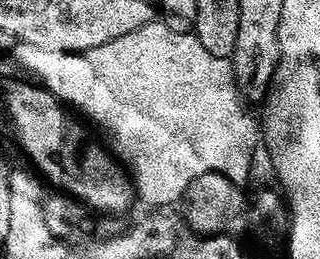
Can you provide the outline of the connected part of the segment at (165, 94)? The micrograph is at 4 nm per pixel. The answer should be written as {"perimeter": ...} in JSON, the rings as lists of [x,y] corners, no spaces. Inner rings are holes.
{"perimeter":[[[153,19],[148,24],[138,27],[138,31],[130,31],[130,35],[122,35],[110,43],[102,43],[102,47],[87,49],[85,53],[46,51],[42,47],[34,47],[33,45],[24,45],[21,50],[21,53],[16,57],[16,61],[29,73],[25,73],[29,78],[35,79],[44,88],[49,89],[61,103],[75,110],[89,126],[97,125],[104,132],[105,138],[103,137],[103,140],[106,142],[107,148],[115,154],[119,164],[127,169],[128,175],[132,179],[135,196],[139,200],[141,197],[146,204],[152,205],[148,207],[172,207],[175,201],[177,204],[183,198],[184,192],[187,191],[190,183],[193,183],[198,176],[206,175],[207,172],[216,172],[239,186],[243,186],[245,184],[244,180],[251,175],[252,156],[258,152],[258,146],[252,142],[252,129],[258,124],[257,118],[252,117],[251,111],[248,110],[251,108],[236,89],[231,60],[227,57],[219,58],[210,55],[199,43],[193,32],[170,31],[170,27],[166,27],[163,21]]]}

